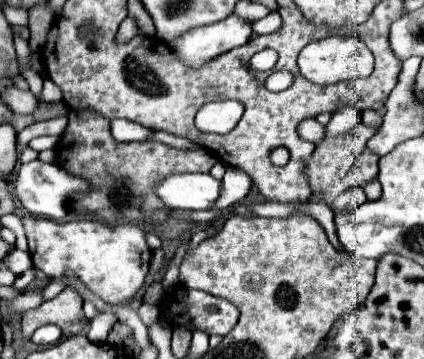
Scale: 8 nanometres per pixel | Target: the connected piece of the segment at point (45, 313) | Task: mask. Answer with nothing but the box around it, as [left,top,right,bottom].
[22,287,86,341]

